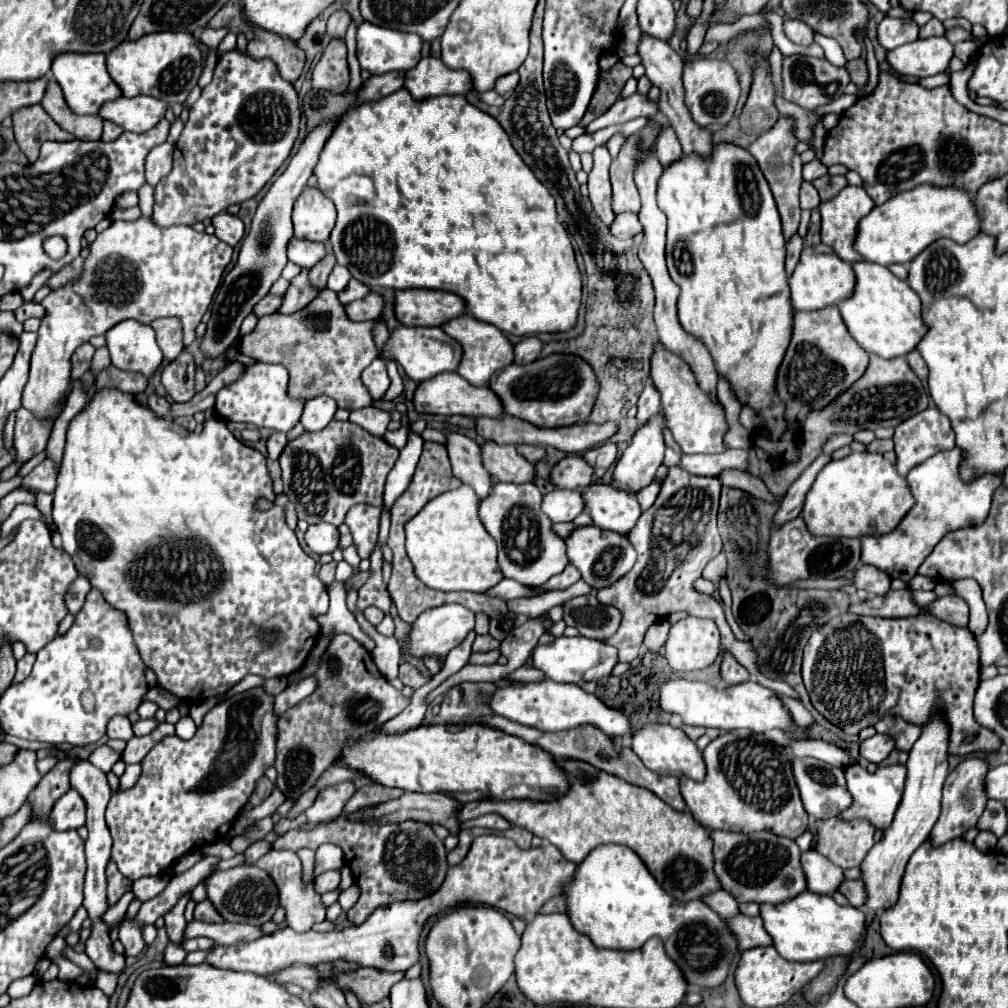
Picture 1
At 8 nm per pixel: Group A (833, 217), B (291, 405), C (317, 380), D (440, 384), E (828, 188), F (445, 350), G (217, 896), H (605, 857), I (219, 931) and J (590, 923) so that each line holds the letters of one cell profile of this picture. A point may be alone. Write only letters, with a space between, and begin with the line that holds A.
A
B
C
D
E
F
G
H J
I

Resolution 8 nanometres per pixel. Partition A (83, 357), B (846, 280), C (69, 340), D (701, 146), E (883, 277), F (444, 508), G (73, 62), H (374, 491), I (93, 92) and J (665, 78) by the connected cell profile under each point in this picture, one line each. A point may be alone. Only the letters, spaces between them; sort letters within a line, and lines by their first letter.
A
B
C
D J
E
F
G I
H

